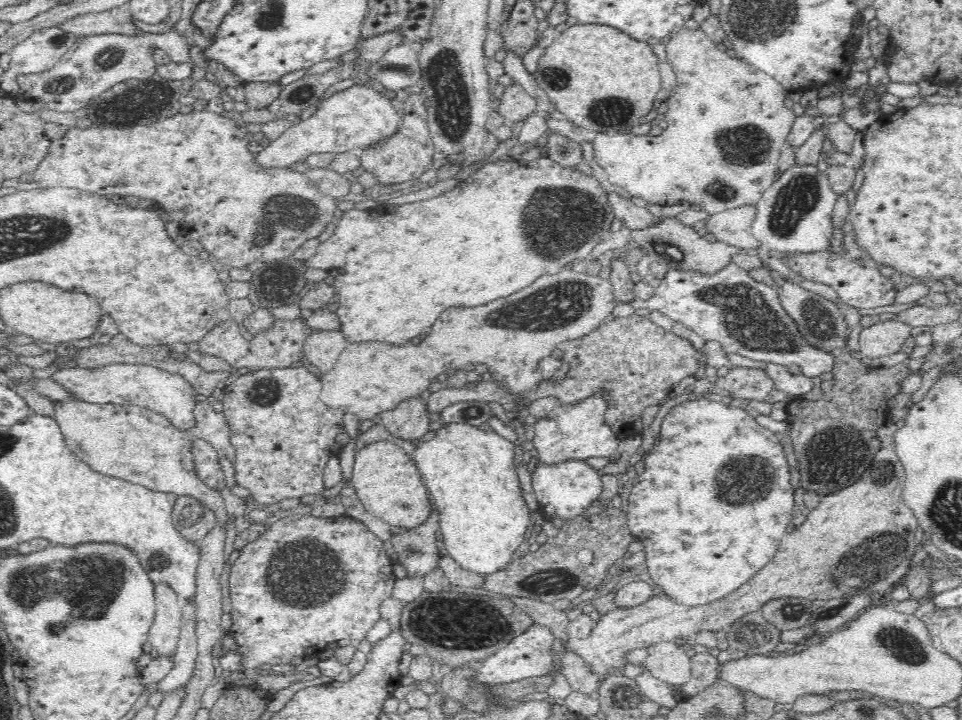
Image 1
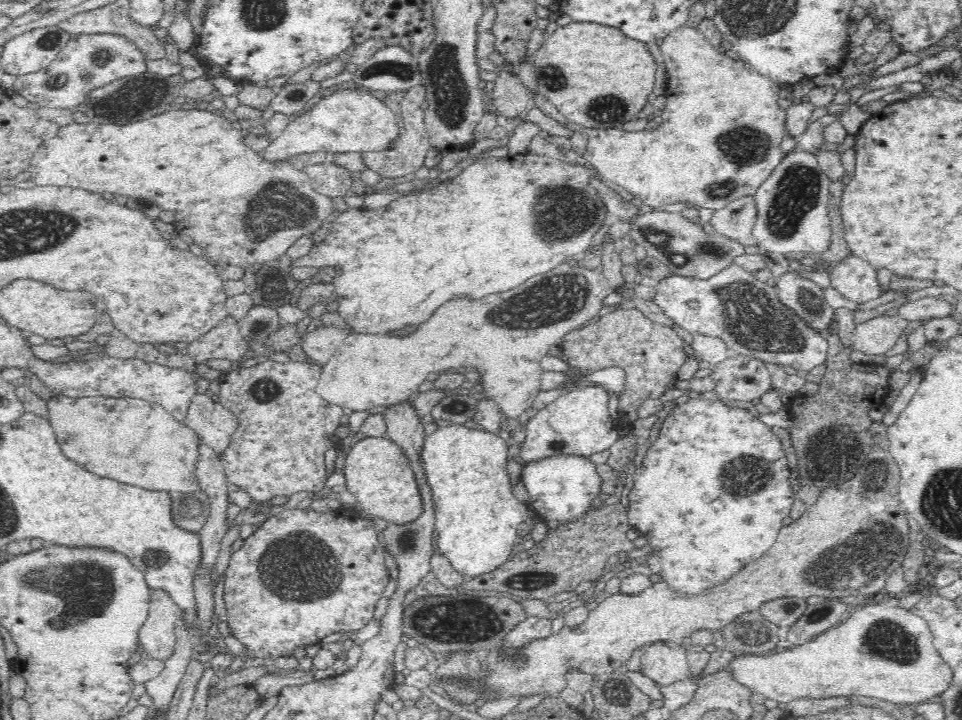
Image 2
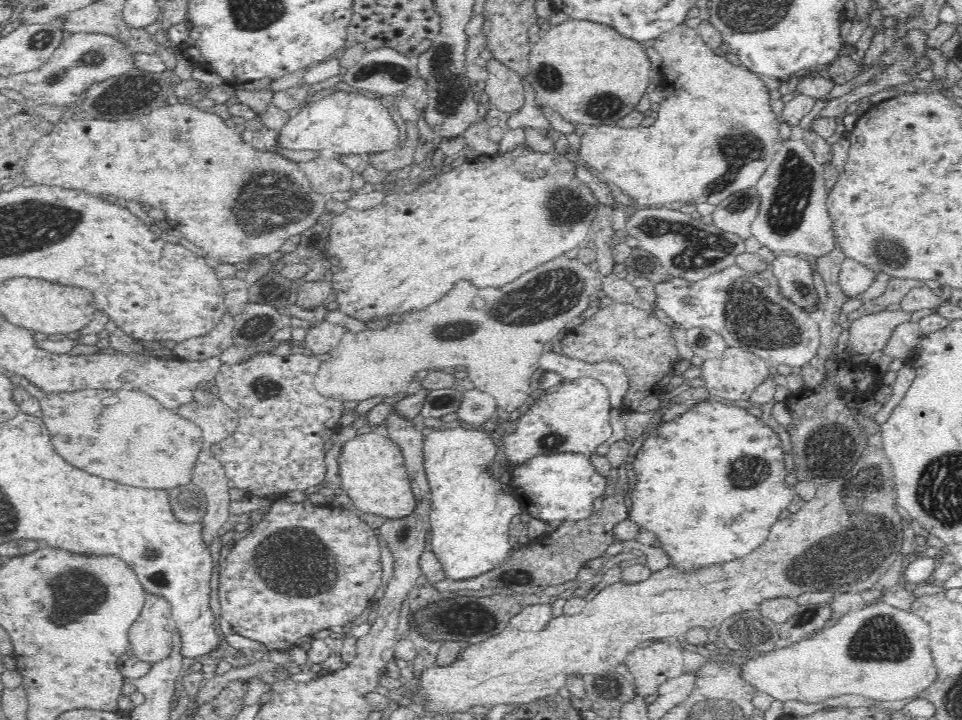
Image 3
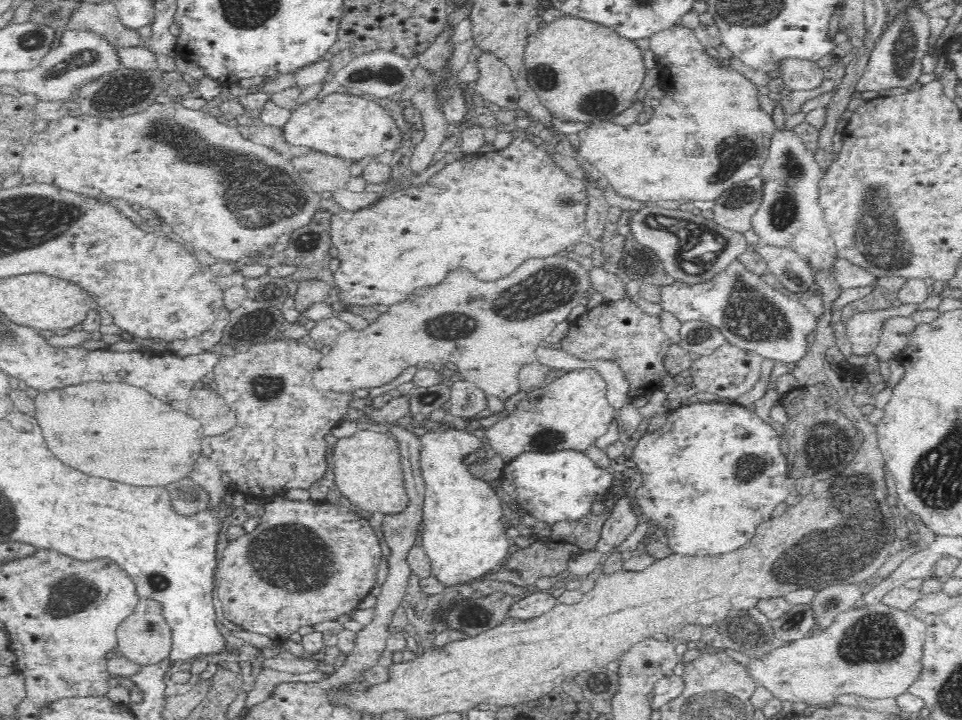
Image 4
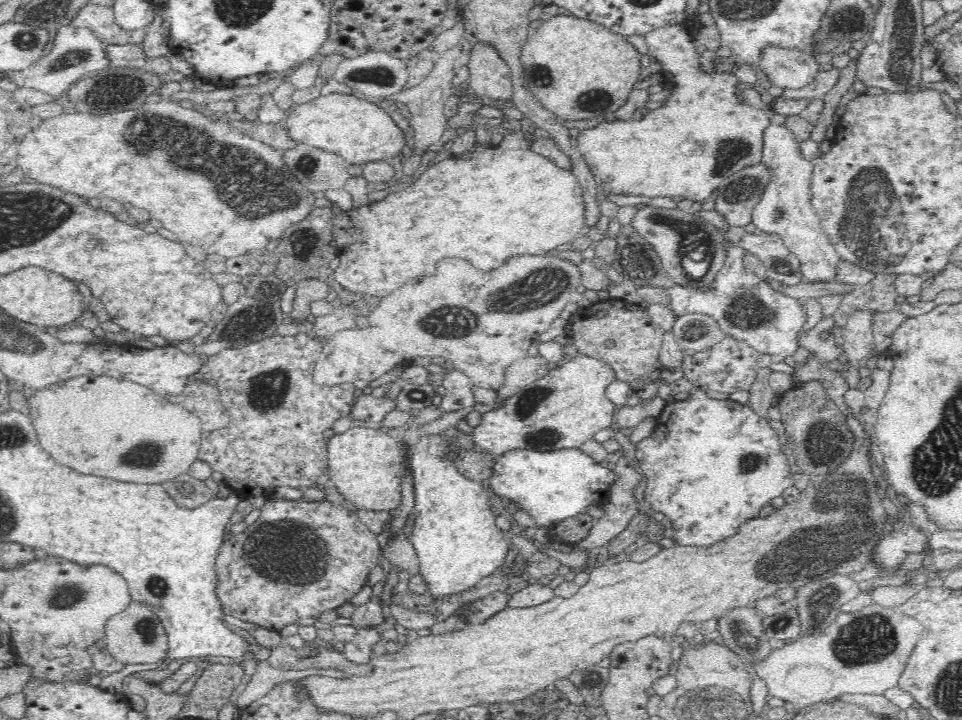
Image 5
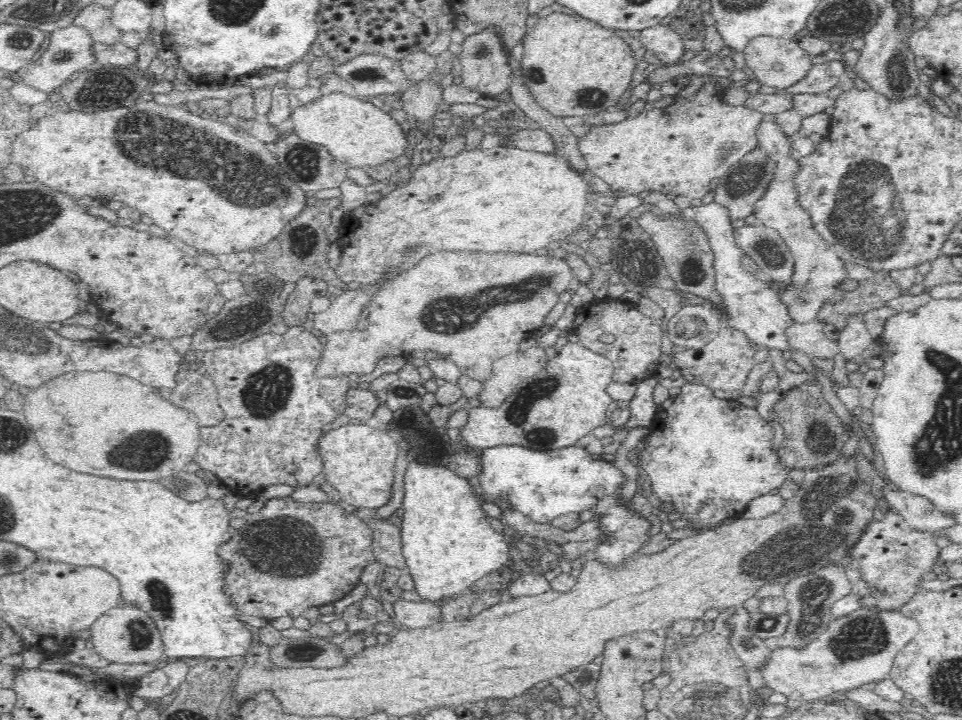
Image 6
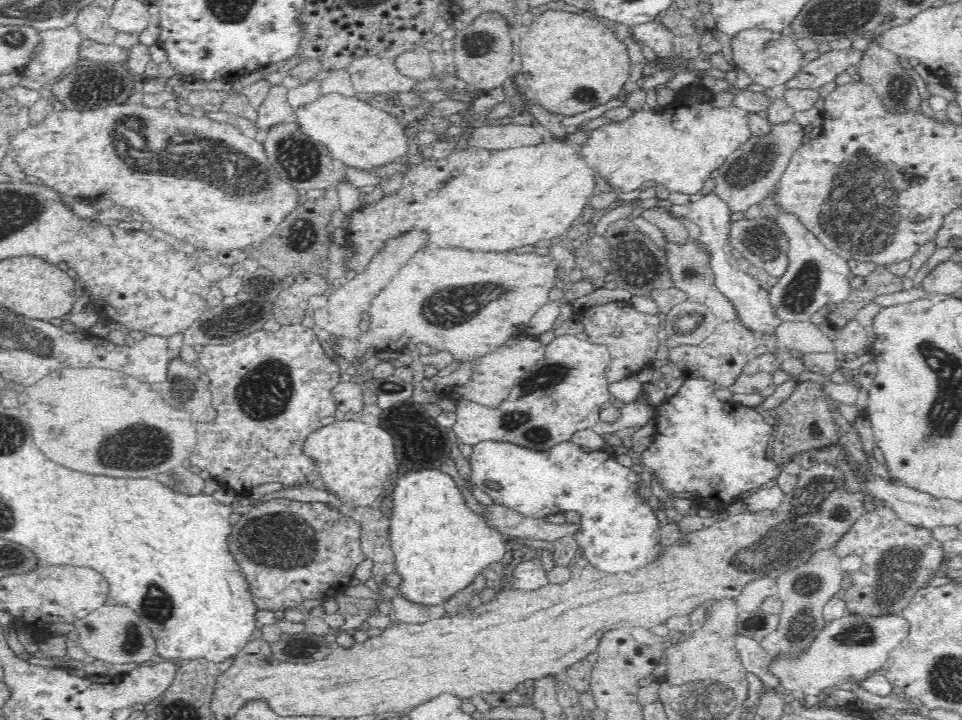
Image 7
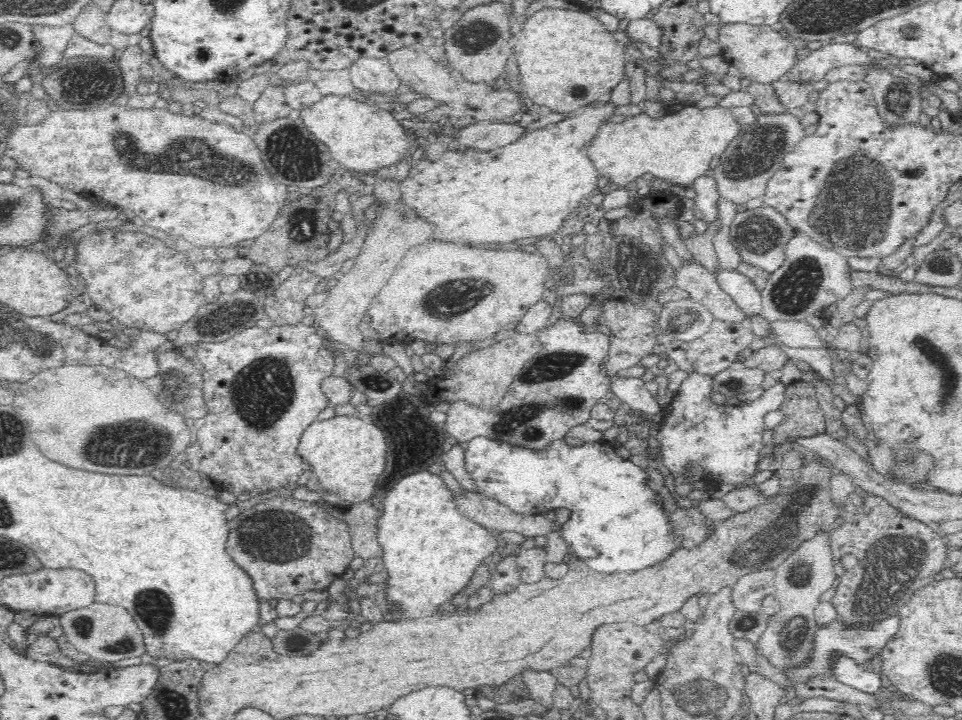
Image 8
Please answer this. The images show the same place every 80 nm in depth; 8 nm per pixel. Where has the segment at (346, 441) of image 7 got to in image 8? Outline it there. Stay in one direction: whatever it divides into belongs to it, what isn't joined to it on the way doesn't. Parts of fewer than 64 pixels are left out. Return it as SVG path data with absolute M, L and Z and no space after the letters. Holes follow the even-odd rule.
M358 415L316 420L300 435L296 452L312 469L312 476L323 490L330 490L334 498L342 496L346 502L371 500L378 477L386 464L386 436L374 423ZM312 428L312 430L308 430Z

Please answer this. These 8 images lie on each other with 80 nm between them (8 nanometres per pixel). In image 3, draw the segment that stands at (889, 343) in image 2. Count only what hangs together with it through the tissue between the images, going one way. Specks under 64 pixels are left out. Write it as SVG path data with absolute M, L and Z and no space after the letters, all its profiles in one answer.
M887 310L865 314L850 321L848 336L851 348L858 354L869 354L885 348L897 326L909 322L912 312Z

